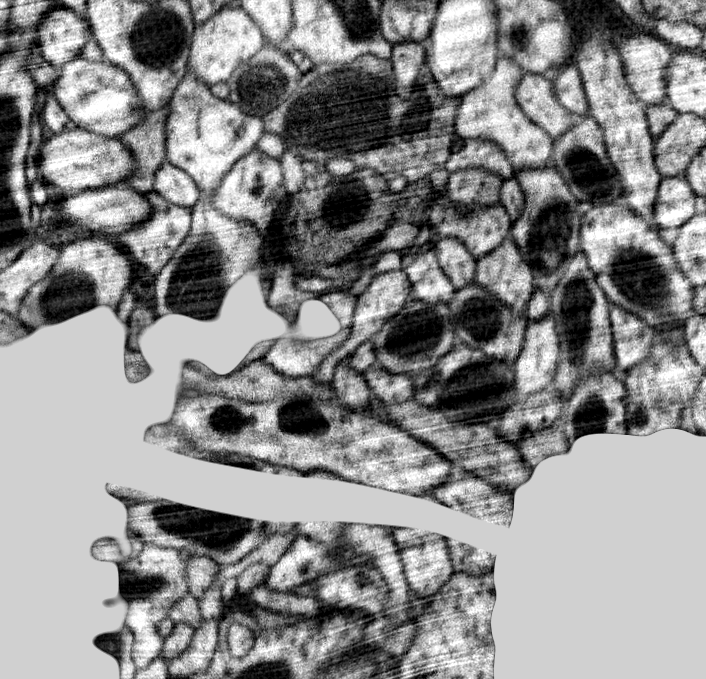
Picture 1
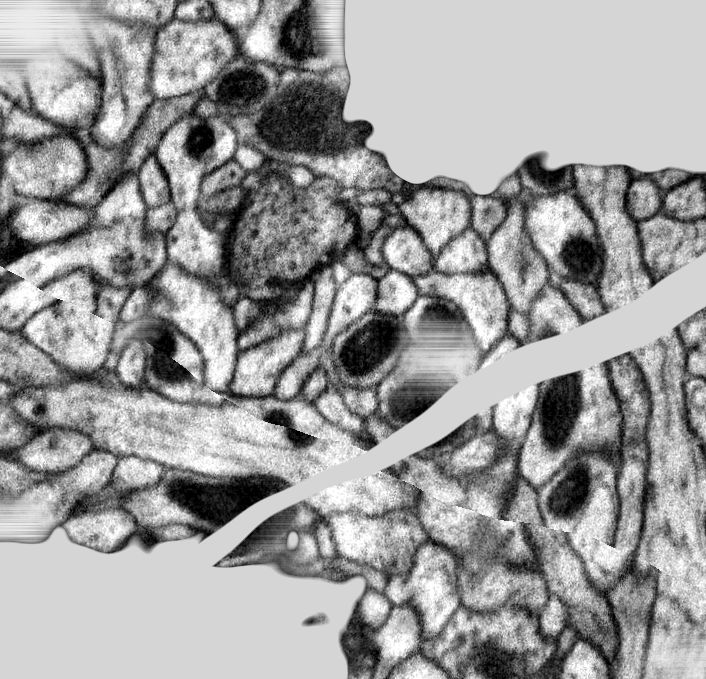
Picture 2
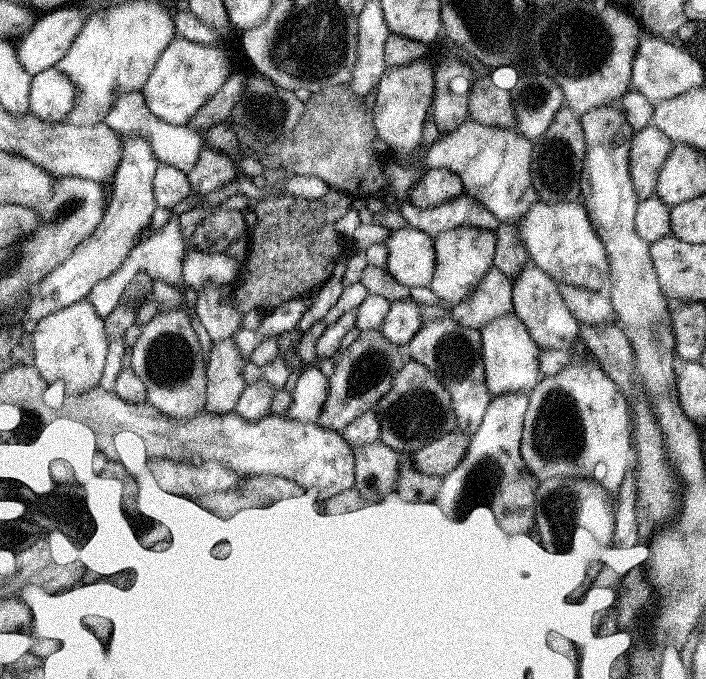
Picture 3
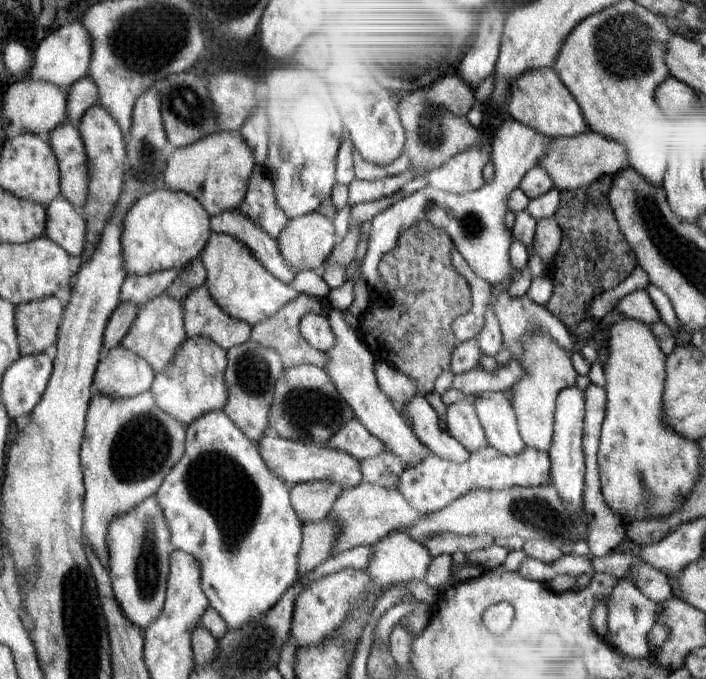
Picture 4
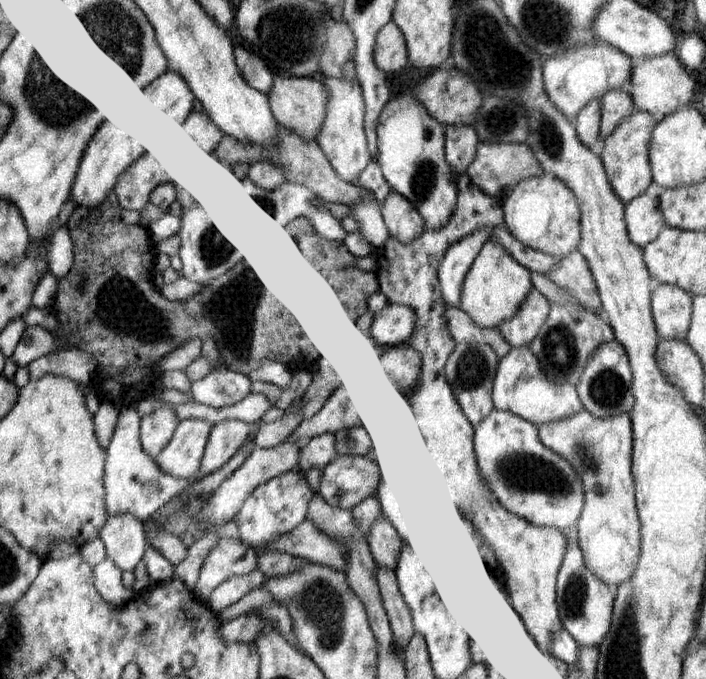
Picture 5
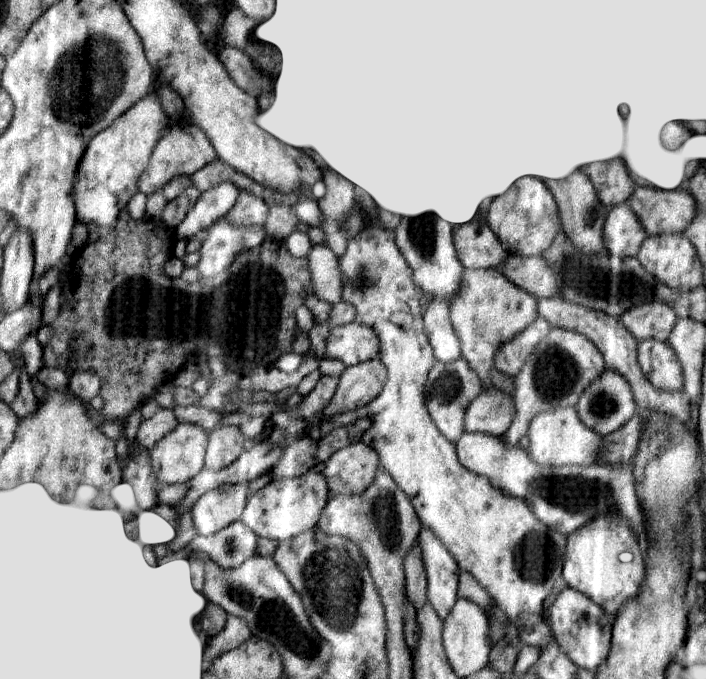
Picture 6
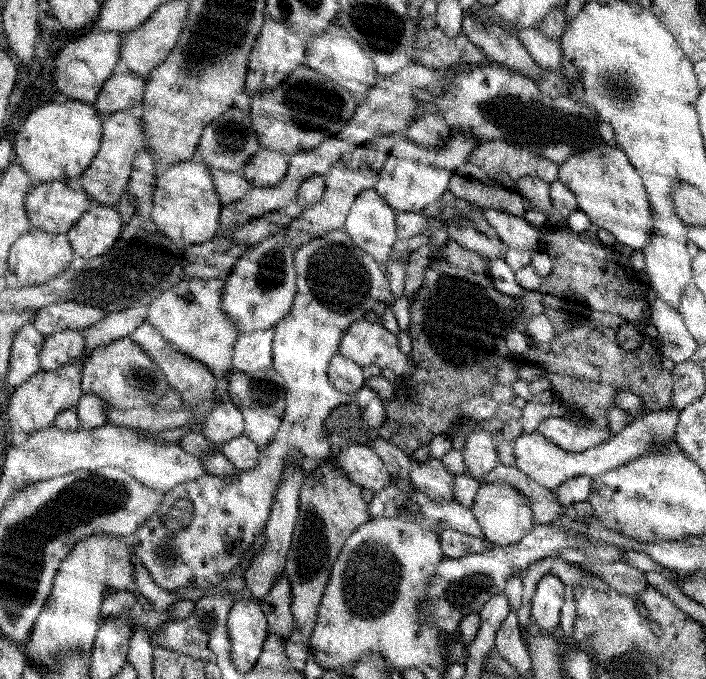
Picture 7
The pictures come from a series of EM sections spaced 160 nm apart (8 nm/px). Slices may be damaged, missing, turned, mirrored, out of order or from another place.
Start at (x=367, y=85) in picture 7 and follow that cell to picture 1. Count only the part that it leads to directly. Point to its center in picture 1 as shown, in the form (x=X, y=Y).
(x=404, y=19)

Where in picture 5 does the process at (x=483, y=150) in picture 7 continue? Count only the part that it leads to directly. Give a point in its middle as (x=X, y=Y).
(x=199, y=137)

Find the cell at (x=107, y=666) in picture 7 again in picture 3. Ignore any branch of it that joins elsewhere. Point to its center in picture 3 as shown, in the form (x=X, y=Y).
(x=576, y=516)

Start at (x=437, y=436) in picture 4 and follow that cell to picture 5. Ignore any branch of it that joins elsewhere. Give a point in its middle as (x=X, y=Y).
(x=133, y=484)

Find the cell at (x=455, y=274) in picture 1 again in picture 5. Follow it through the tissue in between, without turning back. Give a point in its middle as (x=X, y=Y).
(x=404, y=222)

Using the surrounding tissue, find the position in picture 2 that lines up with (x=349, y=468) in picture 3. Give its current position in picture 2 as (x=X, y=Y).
(x=366, y=482)

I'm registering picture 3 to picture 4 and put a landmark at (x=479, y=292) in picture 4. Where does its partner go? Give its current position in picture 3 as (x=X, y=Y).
(x=226, y=292)

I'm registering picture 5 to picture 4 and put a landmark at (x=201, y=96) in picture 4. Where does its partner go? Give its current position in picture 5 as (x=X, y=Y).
(x=509, y=92)

